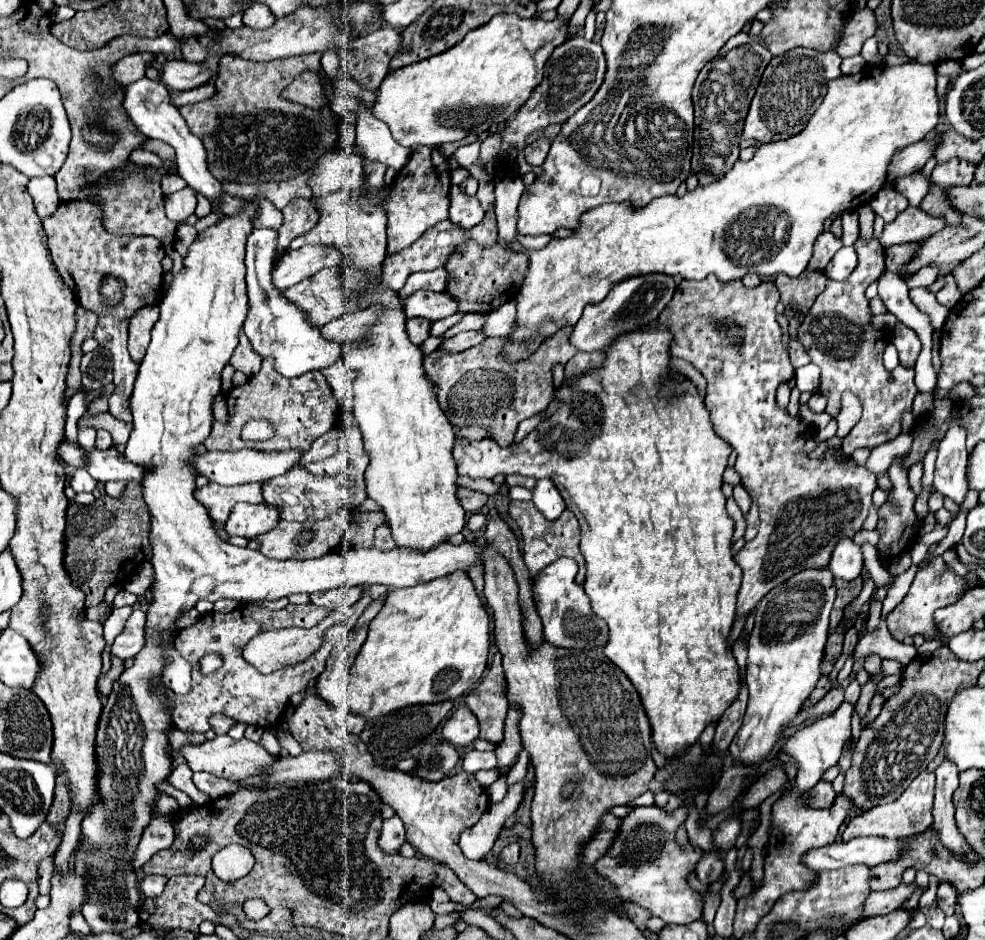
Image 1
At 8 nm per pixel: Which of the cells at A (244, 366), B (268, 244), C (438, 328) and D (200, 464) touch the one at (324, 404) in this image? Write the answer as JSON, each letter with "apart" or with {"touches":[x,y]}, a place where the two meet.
{"A":{"touches":[258,371]},"B":{"touches":[287,377]},"C":"apart","D":{"touches":[256,449]}}

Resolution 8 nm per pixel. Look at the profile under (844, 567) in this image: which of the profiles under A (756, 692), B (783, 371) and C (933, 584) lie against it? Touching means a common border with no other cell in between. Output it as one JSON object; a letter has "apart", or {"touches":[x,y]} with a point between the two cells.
{"A":{"touches":[831,572]},"B":{"touches":[835,546]},"C":"apart"}

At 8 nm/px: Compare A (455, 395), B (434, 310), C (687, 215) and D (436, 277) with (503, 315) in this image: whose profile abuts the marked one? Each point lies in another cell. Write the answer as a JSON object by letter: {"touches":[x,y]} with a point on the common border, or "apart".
{"A":{"touches":[496,336]},"B":"apart","C":{"touches":[514,318]},"D":"apart"}

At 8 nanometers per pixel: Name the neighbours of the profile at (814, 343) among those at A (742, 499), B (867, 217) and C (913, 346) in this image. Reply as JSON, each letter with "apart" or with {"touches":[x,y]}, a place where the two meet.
{"A":"apart","B":{"touches":[865,240]},"C":{"touches":[906,366]}}

